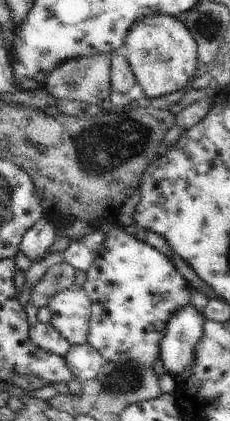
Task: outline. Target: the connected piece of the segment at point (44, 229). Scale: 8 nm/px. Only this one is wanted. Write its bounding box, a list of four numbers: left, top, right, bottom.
[20,216,57,262]

